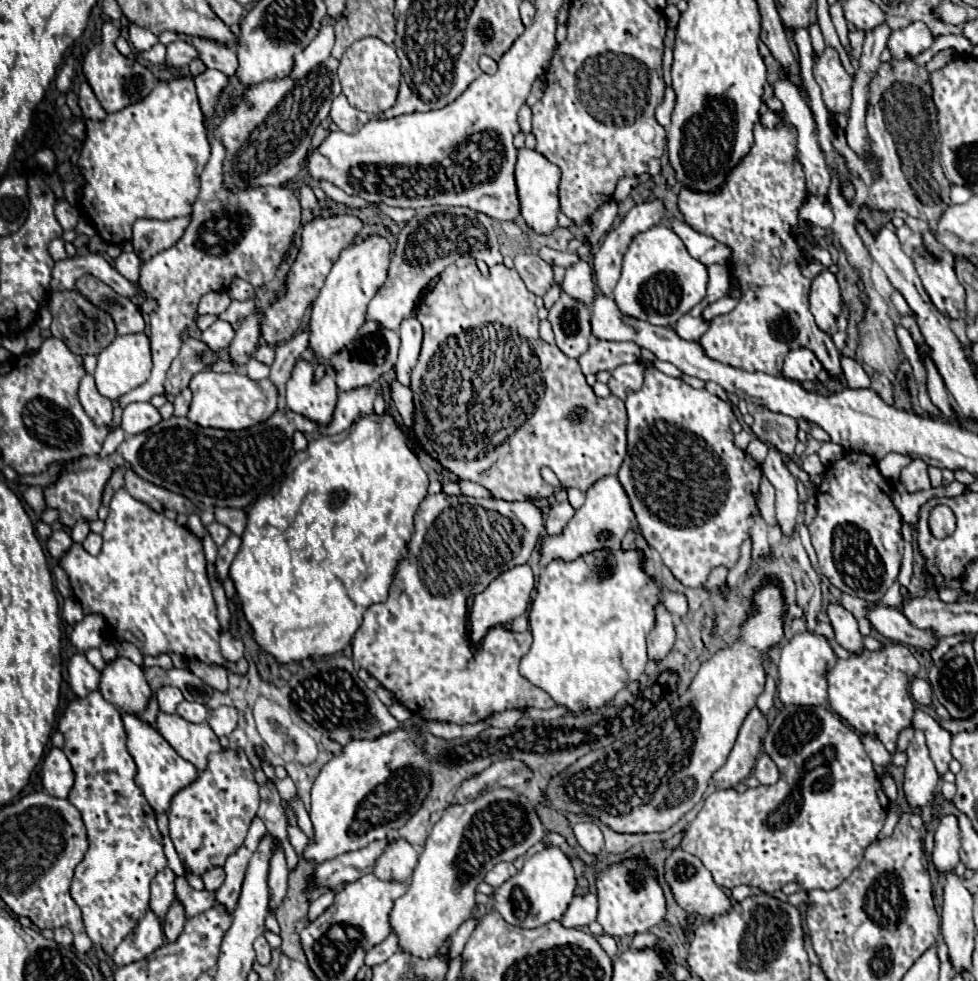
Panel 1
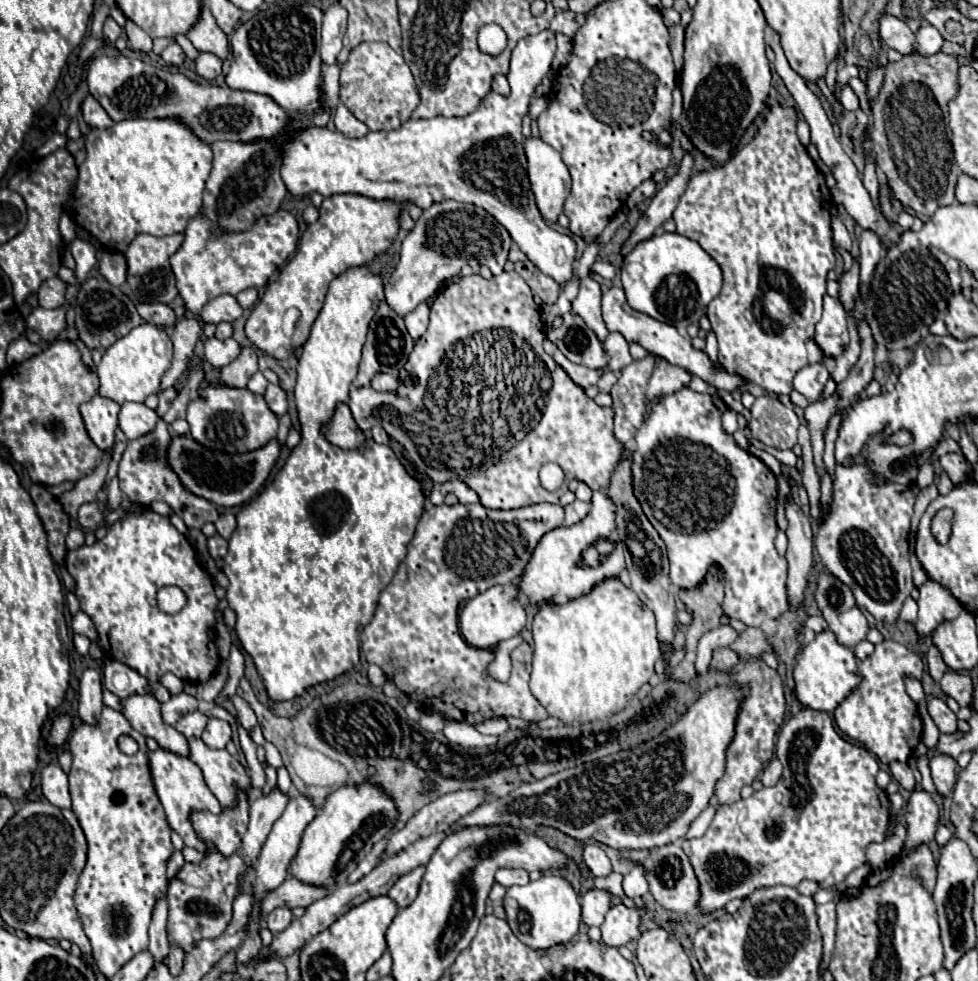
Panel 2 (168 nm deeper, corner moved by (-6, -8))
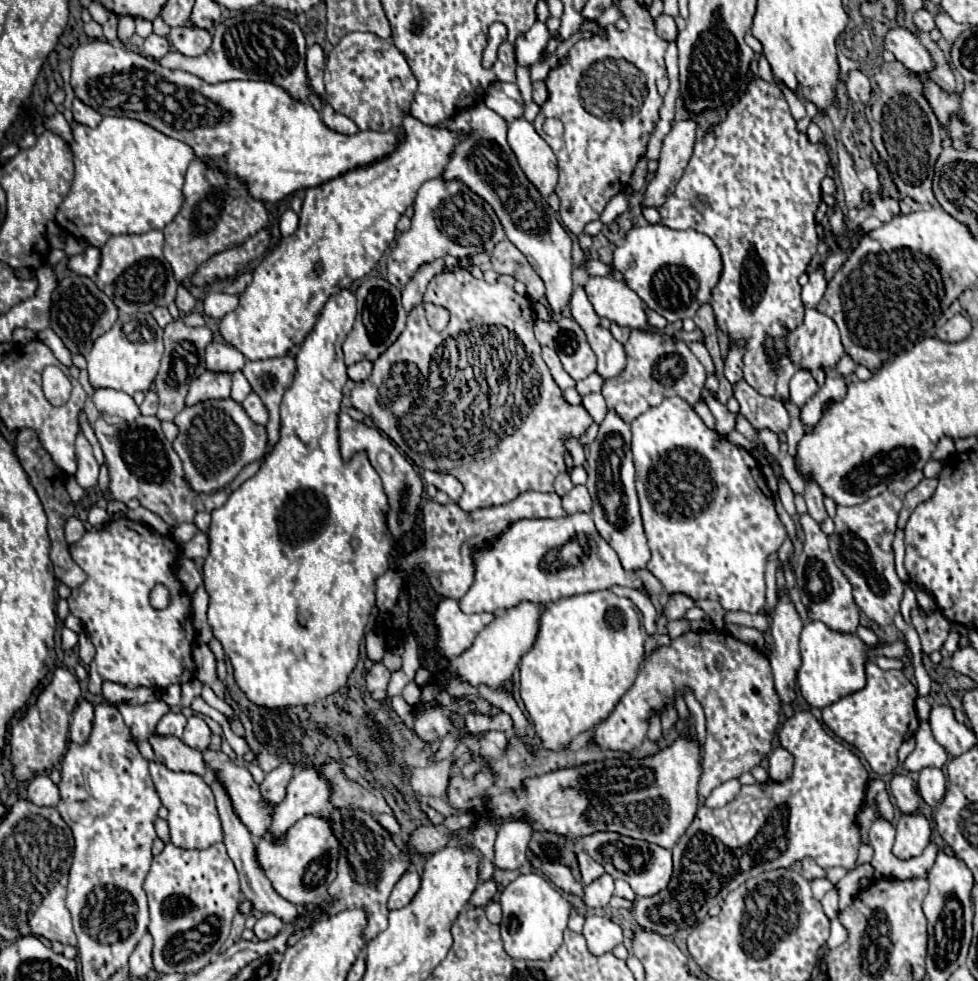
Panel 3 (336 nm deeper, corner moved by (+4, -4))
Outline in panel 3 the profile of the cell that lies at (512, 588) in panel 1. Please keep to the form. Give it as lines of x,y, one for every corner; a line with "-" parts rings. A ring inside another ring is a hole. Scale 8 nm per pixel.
442,600
434,612
438,626
436,648
442,658
454,658
474,644
478,632
494,622
494,614
464,614
458,600

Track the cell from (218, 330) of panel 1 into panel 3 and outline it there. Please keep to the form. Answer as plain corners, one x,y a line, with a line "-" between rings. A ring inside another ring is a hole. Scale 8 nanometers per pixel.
210,342
206,346
206,366
214,372
236,372
242,370
246,358
234,346
224,342

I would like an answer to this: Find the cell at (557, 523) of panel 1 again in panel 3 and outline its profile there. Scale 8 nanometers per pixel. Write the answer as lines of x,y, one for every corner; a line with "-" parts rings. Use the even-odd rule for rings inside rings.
574,486
566,496
562,496
562,508
568,514
590,512
590,506
592,506
592,498
590,498
586,486

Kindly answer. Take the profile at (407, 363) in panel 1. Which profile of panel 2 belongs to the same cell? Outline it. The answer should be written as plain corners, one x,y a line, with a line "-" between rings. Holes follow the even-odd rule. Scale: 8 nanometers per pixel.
422,302
412,312
406,314
406,328
408,328
408,332
410,332
410,336
414,340
418,340
426,332
426,328
428,328
428,312
430,312
428,304

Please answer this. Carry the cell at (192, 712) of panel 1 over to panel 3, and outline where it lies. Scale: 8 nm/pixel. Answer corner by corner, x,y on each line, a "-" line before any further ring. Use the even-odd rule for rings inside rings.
170,712
170,714
162,716
162,720
156,726
156,732
162,736
178,736
180,738
184,732
184,726
186,726
186,716
182,712
178,712
178,714

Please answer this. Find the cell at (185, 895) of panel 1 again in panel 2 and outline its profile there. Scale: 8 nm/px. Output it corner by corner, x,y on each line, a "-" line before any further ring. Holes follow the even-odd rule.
218,850
204,854
202,862
186,862
174,878
168,882
168,942
184,952
190,952
202,938
218,938
232,920
232,902
242,892
240,878
246,874
246,866
238,852
224,856

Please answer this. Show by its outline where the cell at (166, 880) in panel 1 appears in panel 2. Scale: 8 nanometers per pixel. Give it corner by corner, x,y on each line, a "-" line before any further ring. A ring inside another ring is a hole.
160,898
152,914
150,944
148,944
148,952
154,956
156,964
164,962
170,950
170,944
166,938
166,920
168,920
168,904
164,904
164,898

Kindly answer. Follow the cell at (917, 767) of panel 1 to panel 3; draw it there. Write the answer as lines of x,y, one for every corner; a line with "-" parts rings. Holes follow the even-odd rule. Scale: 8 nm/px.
922,812
902,814
896,824
896,842
892,854
898,858
912,858
922,854
930,842
930,822

